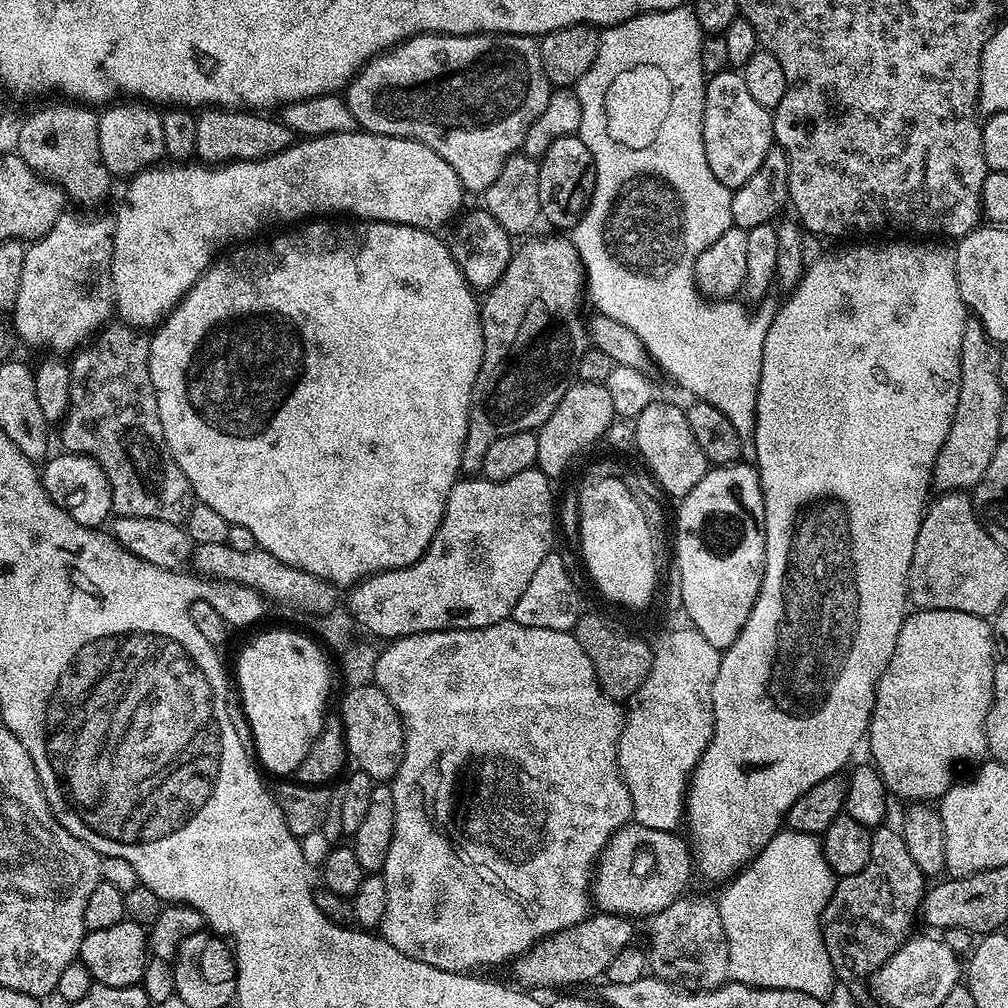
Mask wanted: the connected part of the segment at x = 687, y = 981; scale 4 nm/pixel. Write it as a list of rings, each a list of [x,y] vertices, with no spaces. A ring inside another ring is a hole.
[[[685,894],[680,899],[670,902],[666,910],[654,914],[647,921],[648,946],[646,945],[647,967],[651,975],[659,980],[668,980],[677,986],[691,986],[696,990],[717,988],[729,979],[728,975],[728,943],[726,930],[722,930],[720,905],[715,899],[703,900],[700,896]]]

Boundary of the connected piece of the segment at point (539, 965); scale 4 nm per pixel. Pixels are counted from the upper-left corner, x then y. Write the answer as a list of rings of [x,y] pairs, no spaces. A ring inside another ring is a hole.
[[[592,914],[589,915],[588,919],[583,920],[582,923],[573,924],[572,927],[567,928],[566,930],[562,930],[561,932],[556,932],[552,936],[544,937],[544,939],[539,940],[539,942],[537,942],[531,948],[531,950],[529,950],[529,952],[523,952],[523,954],[517,956],[515,960],[511,961],[510,969],[512,968],[512,972],[514,975],[516,975],[516,980],[517,980],[517,982],[515,981],[515,983],[517,985],[523,986],[525,989],[528,990],[536,990],[532,988],[560,988],[556,990],[566,990],[569,989],[566,987],[568,987],[570,984],[588,984],[591,982],[591,980],[596,980],[598,978],[600,980],[601,977],[605,975],[608,965],[610,964],[610,962],[614,960],[615,956],[618,955],[619,952],[622,951],[622,949],[633,947],[635,940],[632,939],[634,939],[636,936],[636,928],[632,924],[635,923],[633,923],[633,921],[629,919],[629,917],[627,916],[614,916],[611,914]]]

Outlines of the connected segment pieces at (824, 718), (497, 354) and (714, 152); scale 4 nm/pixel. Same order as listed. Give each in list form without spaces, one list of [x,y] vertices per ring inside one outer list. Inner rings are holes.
[[[856,242],[853,248],[840,248],[837,252],[818,257],[813,264],[811,261],[805,267],[800,285],[787,293],[788,301],[784,300],[779,305],[774,322],[766,333],[766,342],[762,342],[762,374],[758,382],[754,426],[754,467],[760,475],[764,499],[764,577],[754,610],[750,610],[750,618],[746,618],[746,626],[742,626],[738,638],[734,638],[729,648],[723,649],[720,657],[712,691],[712,713],[716,716],[716,725],[712,727],[710,742],[692,772],[692,779],[688,781],[688,794],[684,798],[686,828],[688,824],[686,836],[690,841],[695,871],[719,882],[727,881],[751,864],[770,838],[781,831],[790,806],[794,806],[810,786],[818,786],[818,782],[843,773],[843,768],[849,767],[848,759],[855,754],[856,747],[859,744],[861,747],[874,710],[876,683],[894,654],[898,634],[910,608],[908,568],[926,511],[924,499],[932,484],[932,467],[946,442],[946,434],[950,434],[954,410],[958,410],[962,334],[970,313],[964,305],[962,290],[958,290],[955,251],[951,247],[939,248],[936,242],[868,243],[872,242]]]
[[[552,235],[556,236],[540,236],[537,240],[526,241],[521,248],[519,245],[513,251],[510,262],[502,274],[502,278],[493,288],[487,289],[485,296],[488,297],[485,300],[483,297],[480,309],[480,321],[482,322],[482,334],[484,335],[484,353],[482,354],[482,366],[478,370],[478,378],[472,391],[472,408],[468,411],[468,429],[466,430],[466,438],[462,446],[462,458],[460,459],[460,470],[465,477],[472,478],[480,472],[482,458],[486,458],[486,450],[490,450],[490,442],[494,442],[506,434],[525,431],[529,426],[539,426],[546,422],[546,418],[550,418],[550,414],[554,410],[554,406],[558,406],[562,394],[566,394],[568,387],[573,384],[578,362],[582,358],[582,354],[590,346],[590,337],[585,317],[580,317],[580,303],[585,303],[586,300],[586,281],[580,255],[567,235]]]
[[[739,71],[717,72],[705,83],[702,138],[714,176],[731,190],[742,186],[742,182],[762,166],[762,158],[774,147],[772,112],[750,98],[750,90],[746,90],[746,82]]]

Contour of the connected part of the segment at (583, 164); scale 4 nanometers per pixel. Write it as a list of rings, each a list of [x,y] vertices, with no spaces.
[[[579,135],[558,138],[558,142],[554,142],[554,146],[550,146],[550,150],[539,157],[538,163],[538,202],[541,217],[545,221],[548,219],[556,230],[575,228],[588,206],[596,181],[594,158],[590,150],[586,150],[586,142],[582,142]]]

